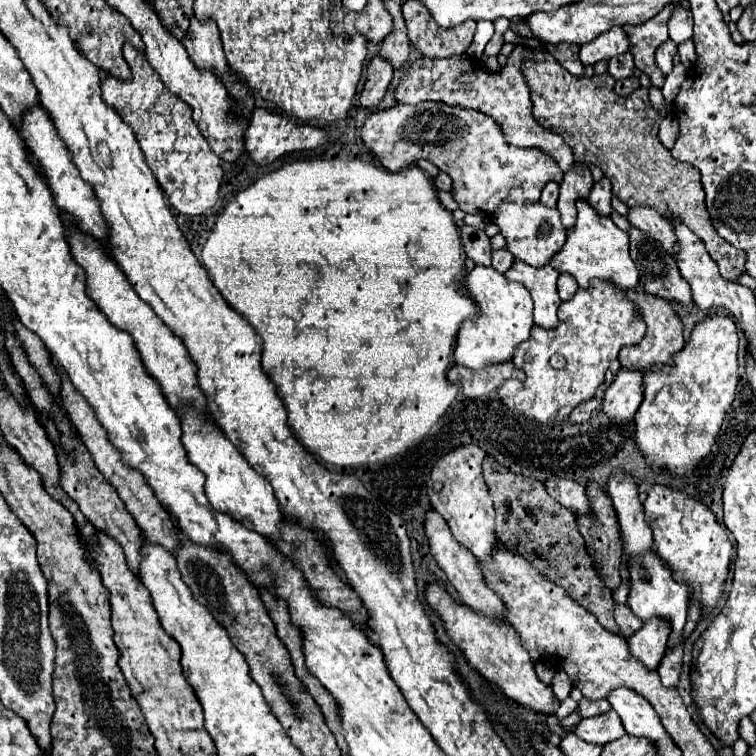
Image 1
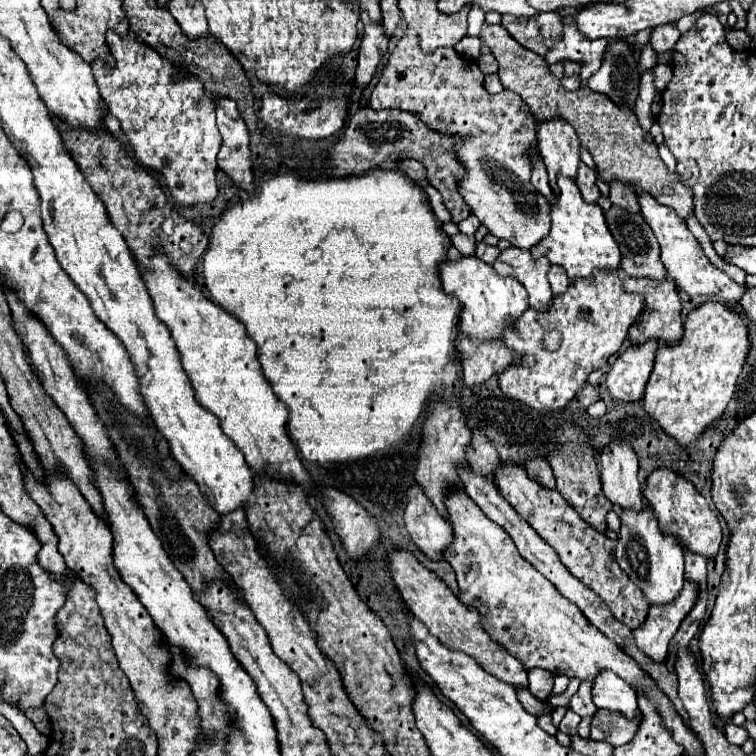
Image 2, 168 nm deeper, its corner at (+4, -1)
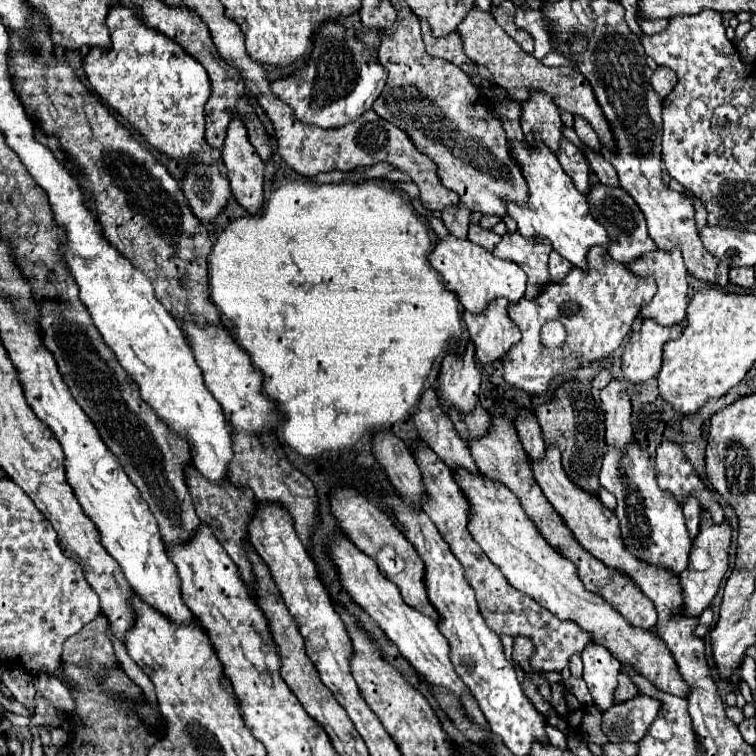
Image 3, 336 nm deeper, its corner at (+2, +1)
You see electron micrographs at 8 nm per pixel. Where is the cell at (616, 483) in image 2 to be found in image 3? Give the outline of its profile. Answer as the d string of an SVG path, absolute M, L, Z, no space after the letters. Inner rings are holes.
M612 379L600 391L602 407L606 413L606 445L618 451L626 451L626 447L634 441L632 425L630 425L630 399L624 391L624 383Z

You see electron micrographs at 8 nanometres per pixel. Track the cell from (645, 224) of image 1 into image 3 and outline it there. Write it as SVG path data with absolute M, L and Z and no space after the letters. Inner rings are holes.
M586 149L586 157L588 157L590 167L592 167L592 169L594 169L594 173L598 175L600 183L604 183L604 185L612 185L612 187L620 187L616 171L612 169L612 165L610 165L602 155L598 155L598 153L594 153L594 151Z

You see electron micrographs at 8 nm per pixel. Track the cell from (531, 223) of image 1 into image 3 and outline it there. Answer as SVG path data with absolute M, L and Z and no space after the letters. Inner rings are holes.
M414 13L402 19L396 33L392 33L392 37L390 35L382 37L378 59L388 71L388 81L372 109L382 119L404 129L414 139L414 145L420 151L426 151L426 155L438 165L438 175L444 187L456 191L460 195L460 201L472 213L478 211L482 215L498 215L502 219L506 217L508 201L514 201L518 205L526 203L526 195L530 195L526 187L526 179L522 179L520 167L512 161L508 153L506 131L504 131L502 119L494 113L494 105L458 65L426 53L424 43L422 43L420 21Z

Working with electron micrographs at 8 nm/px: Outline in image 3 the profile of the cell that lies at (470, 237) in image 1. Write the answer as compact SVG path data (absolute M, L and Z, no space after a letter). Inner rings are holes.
M458 203L454 207L444 209L442 221L444 221L446 229L450 231L450 235L454 235L458 239L468 239L468 225L470 225L470 209L468 207Z

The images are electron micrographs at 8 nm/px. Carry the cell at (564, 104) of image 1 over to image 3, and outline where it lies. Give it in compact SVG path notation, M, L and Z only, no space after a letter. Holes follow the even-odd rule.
M478 7L470 9L470 13L458 25L458 33L464 39L466 55L474 63L488 67L492 73L492 81L496 85L502 85L510 97L514 97L516 101L522 103L530 97L532 91L544 91L544 93L552 95L556 105L562 111L584 117L594 127L594 131L598 133L602 145L606 149L614 151L614 135L610 131L610 123L606 123L606 117L602 115L602 109L598 107L598 101L594 99L594 91L592 91L590 83L586 83L586 79L582 79L580 71L576 71L570 65L564 65L564 67L542 65L538 59L534 59L534 55L524 53L522 47L518 47L518 43L514 39L510 39L510 35L506 35L506 31L502 31L502 27L496 23L496 19L490 13L480 11ZM576 89L580 89L580 97L576 97Z

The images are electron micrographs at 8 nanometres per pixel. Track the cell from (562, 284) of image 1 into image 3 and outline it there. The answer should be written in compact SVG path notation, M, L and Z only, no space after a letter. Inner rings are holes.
M556 251L550 253L550 263L548 263L548 265L550 265L550 281L552 281L552 283L562 281L562 279L568 275L568 271L572 269L570 261L562 259Z

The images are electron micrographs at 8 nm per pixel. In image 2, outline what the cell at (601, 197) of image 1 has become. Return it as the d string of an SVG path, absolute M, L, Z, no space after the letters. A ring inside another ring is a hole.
M580 163L578 167L578 175L576 175L576 185L582 193L582 197L588 201L588 203L596 203L598 197L600 197L600 191L596 187L596 173L594 169L586 167L584 163Z

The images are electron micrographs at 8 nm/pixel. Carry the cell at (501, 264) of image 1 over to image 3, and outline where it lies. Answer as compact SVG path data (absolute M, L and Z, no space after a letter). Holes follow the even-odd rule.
M470 225L468 239L470 239L472 243L476 243L476 245L488 249L488 251L492 251L492 249L500 243L502 237L496 235L496 233L492 233L492 231L488 231L488 229L482 229L480 225Z

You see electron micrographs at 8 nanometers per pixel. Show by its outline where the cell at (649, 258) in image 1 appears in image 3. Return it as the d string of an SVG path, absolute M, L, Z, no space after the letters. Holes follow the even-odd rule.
M592 185L590 195L588 195L588 203L590 203L592 217L608 231L608 237L610 237L608 255L614 261L628 265L634 259L640 259L642 255L656 249L656 243L648 235L642 211L636 207L634 199L624 189L620 189L620 187L614 189L614 187L606 187L606 185Z

